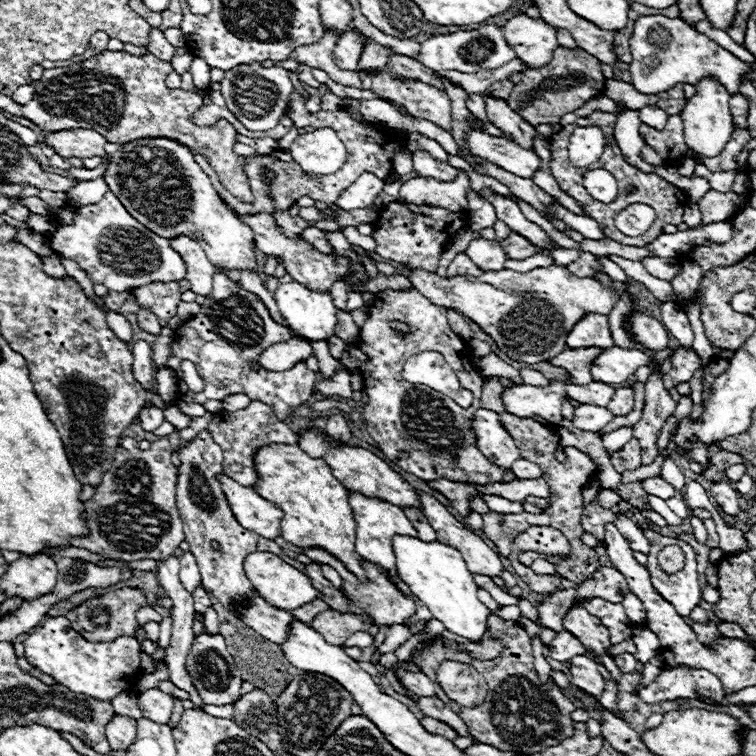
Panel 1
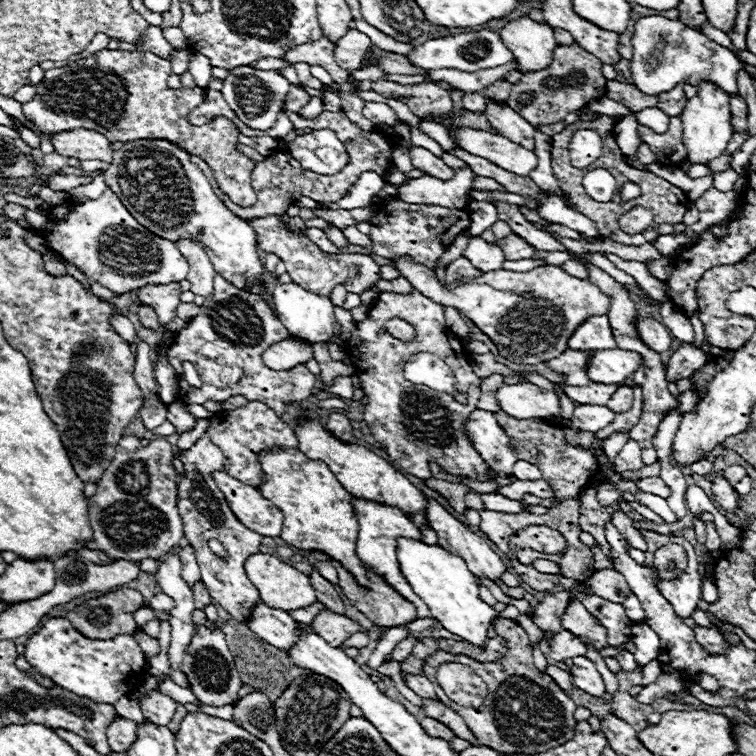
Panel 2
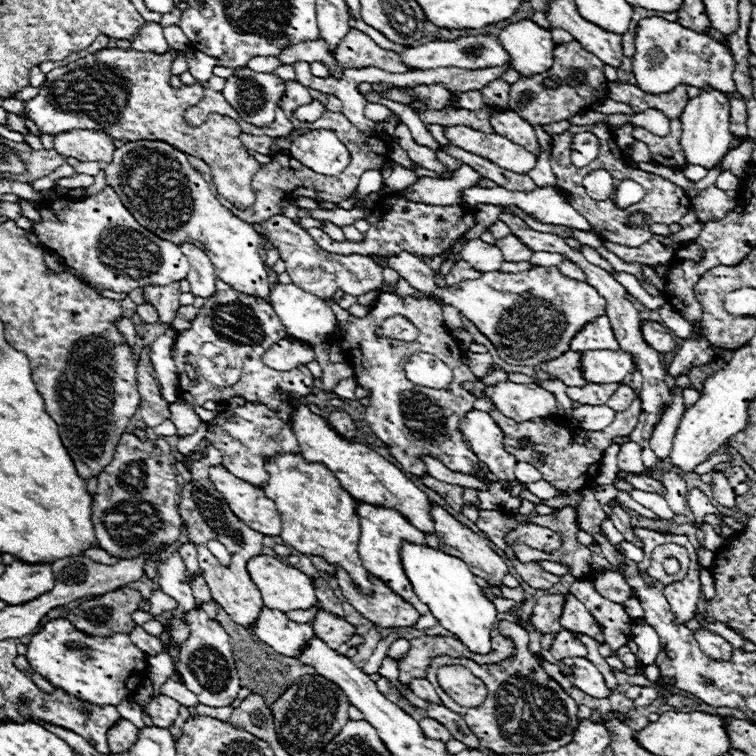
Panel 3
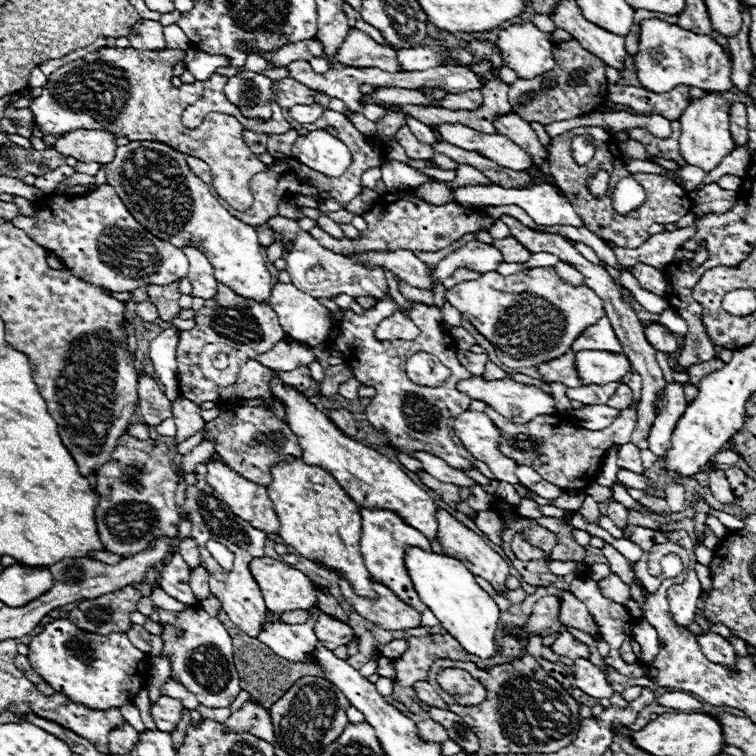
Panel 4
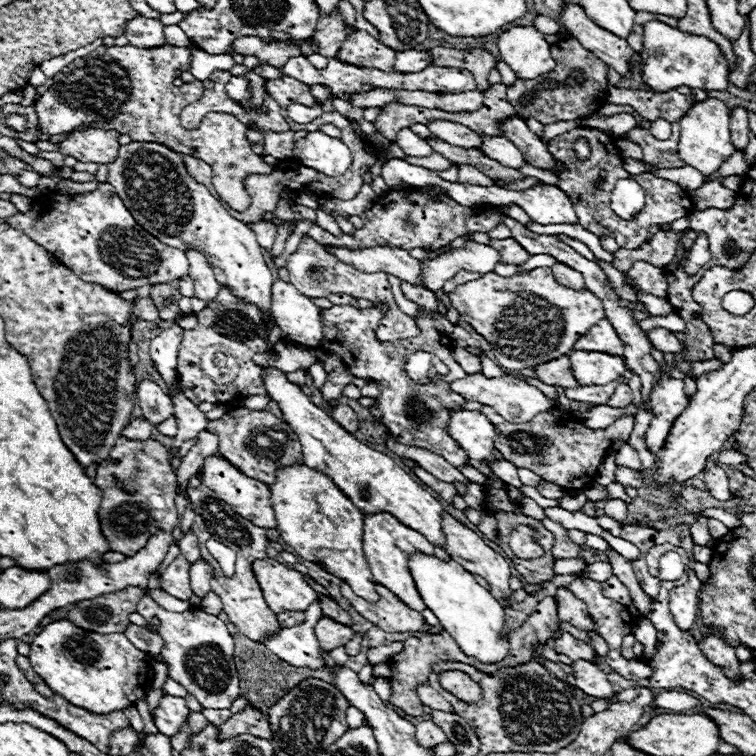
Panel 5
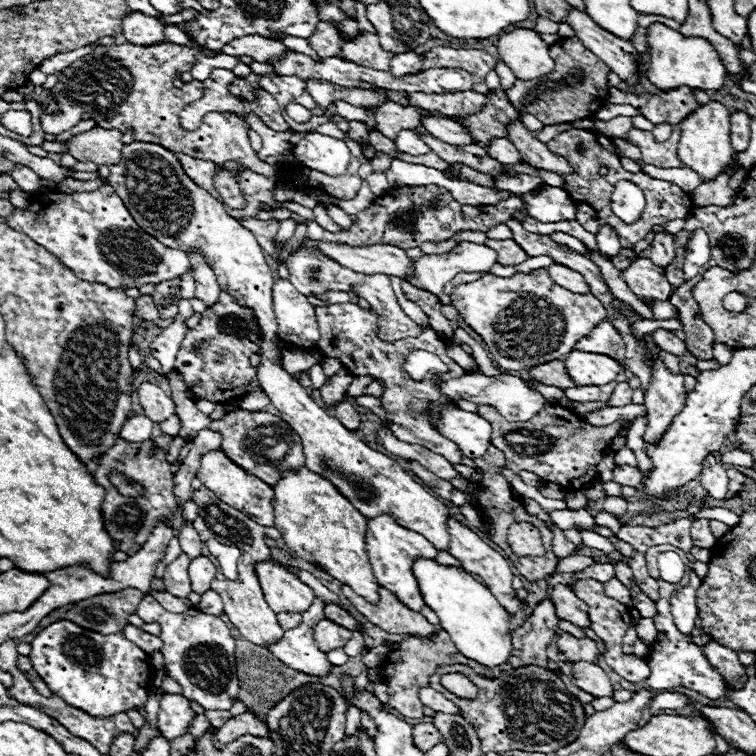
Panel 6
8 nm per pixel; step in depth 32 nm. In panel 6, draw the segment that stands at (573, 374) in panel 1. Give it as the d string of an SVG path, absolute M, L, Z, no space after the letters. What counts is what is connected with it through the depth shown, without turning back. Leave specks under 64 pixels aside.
M552 360L546 364L534 366L530 368L530 376L546 386L558 386L562 390L574 386L574 382L568 378L568 372L564 368L564 360Z

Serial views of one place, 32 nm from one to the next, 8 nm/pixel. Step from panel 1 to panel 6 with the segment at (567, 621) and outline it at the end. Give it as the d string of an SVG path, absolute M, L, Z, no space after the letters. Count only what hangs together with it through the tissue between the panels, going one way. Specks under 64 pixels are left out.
M556 584L550 600L552 600L552 604L556 604L556 616L560 620L568 620L568 622L576 624L578 628L590 626L586 604L580 598L576 598L576 594L568 586Z

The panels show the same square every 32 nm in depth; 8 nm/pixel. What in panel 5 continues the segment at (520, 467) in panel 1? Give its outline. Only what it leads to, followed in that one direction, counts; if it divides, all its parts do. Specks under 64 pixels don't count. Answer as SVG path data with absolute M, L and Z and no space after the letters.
M520 468L518 470L518 478L522 480L522 484L526 486L538 486L542 482L542 478L538 474L534 474L532 470L526 470L526 468Z

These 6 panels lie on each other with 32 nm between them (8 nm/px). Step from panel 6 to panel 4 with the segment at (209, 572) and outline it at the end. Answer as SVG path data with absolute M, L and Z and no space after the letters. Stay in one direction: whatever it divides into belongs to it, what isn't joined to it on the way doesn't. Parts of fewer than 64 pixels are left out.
M196 566L190 572L190 588L198 600L204 600L210 596L210 586L208 586L208 570L204 566Z

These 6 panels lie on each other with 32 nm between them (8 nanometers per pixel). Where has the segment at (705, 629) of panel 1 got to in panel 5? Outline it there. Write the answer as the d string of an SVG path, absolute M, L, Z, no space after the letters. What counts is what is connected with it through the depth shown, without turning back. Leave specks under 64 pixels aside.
M708 636L700 642L700 648L702 648L704 656L708 656L708 660L712 660L712 664L724 668L724 674L728 678L732 678L732 680L740 678L740 662L738 662L736 650L732 646L722 642L718 636Z

